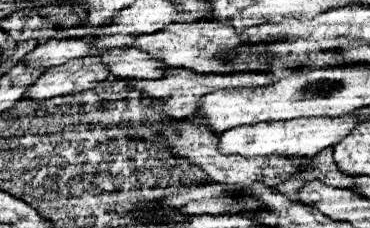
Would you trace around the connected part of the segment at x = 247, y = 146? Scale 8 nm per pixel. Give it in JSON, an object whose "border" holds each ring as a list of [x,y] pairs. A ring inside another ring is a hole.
{"border":[[[310,117],[310,119],[290,119],[234,127],[218,135],[218,151],[222,155],[284,155],[284,157],[312,157],[326,147],[334,147],[340,135],[348,135],[348,119],[344,117]]]}

